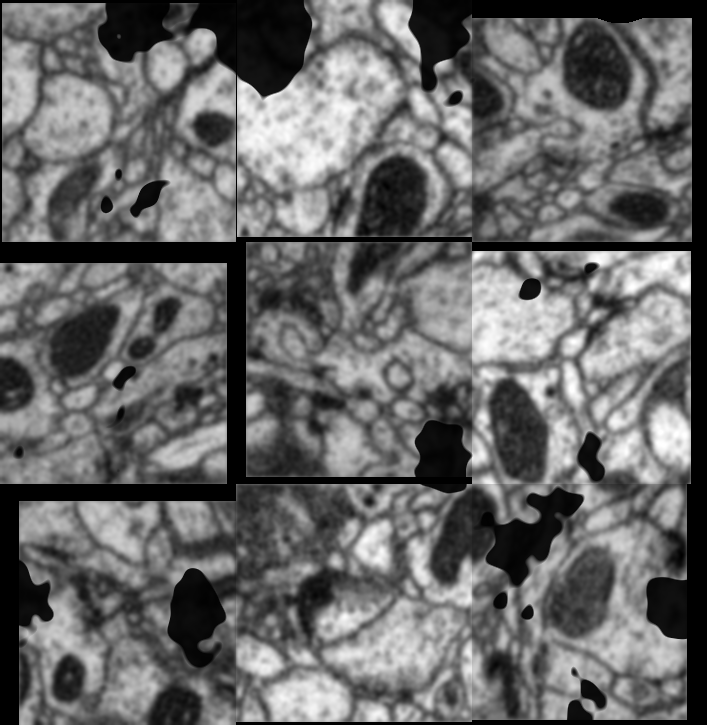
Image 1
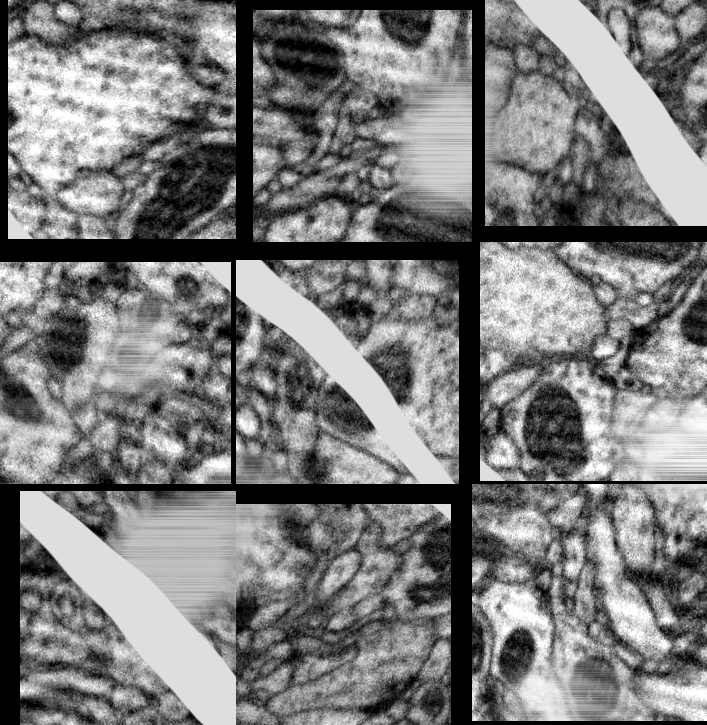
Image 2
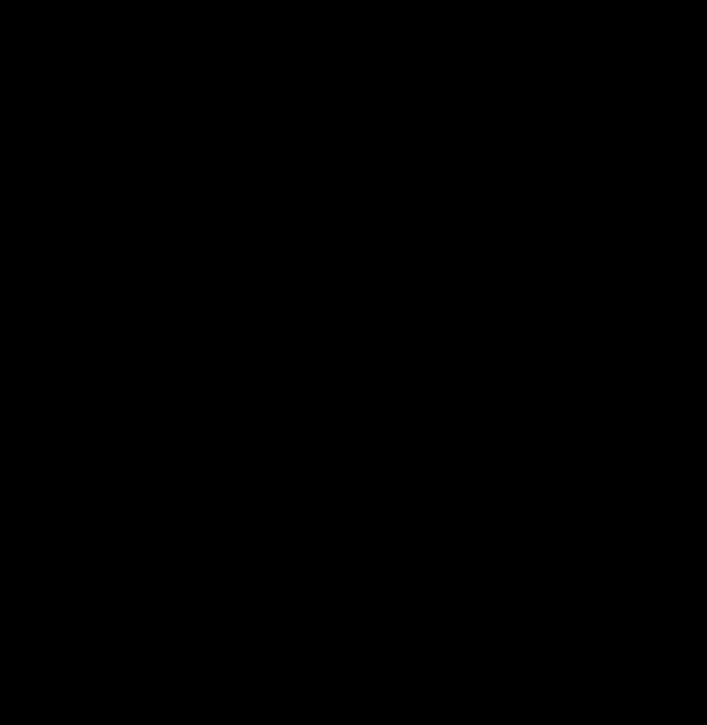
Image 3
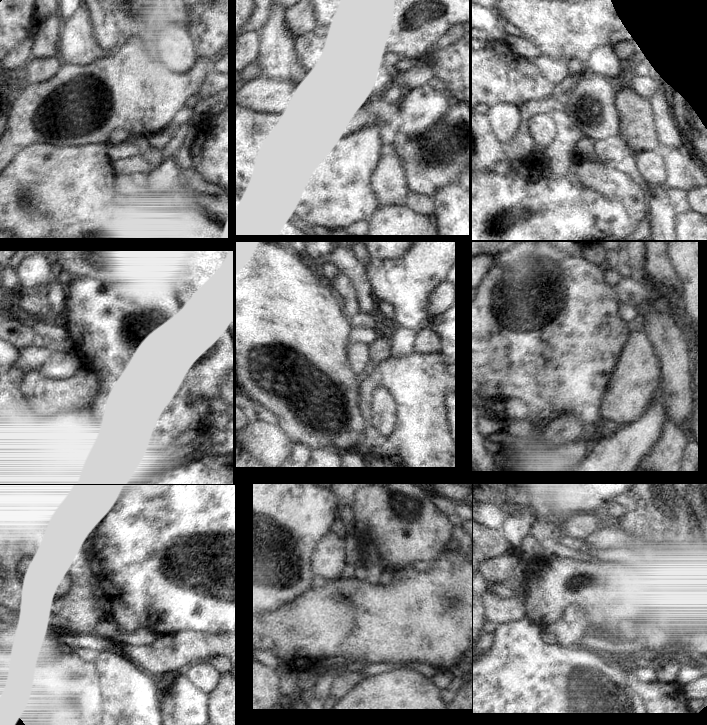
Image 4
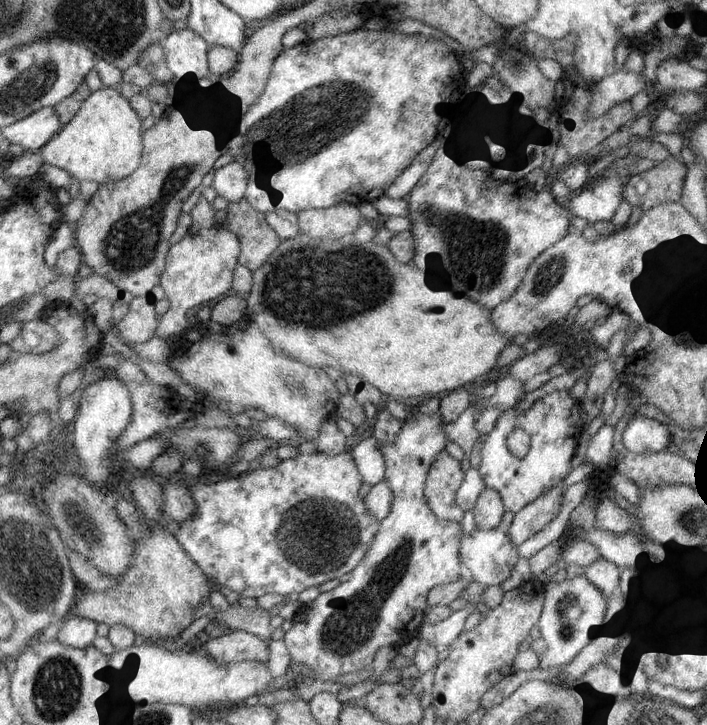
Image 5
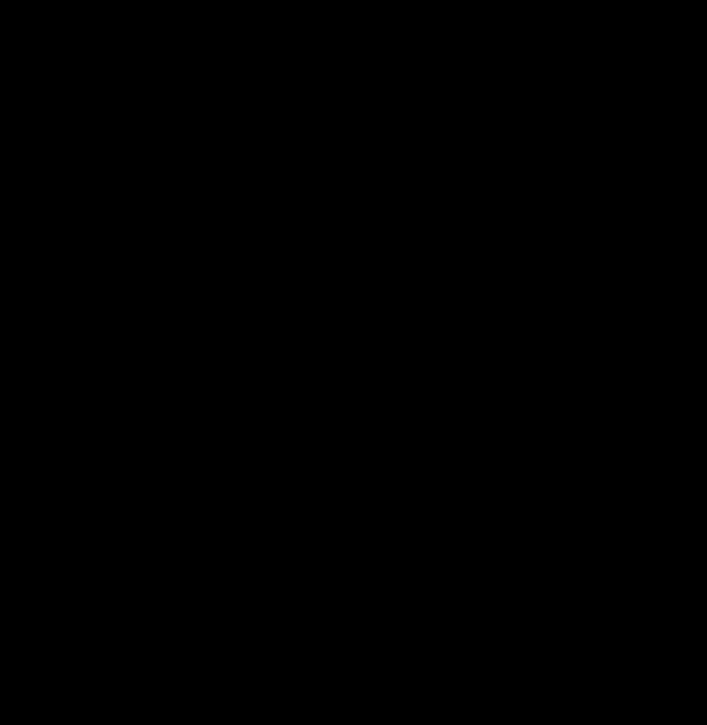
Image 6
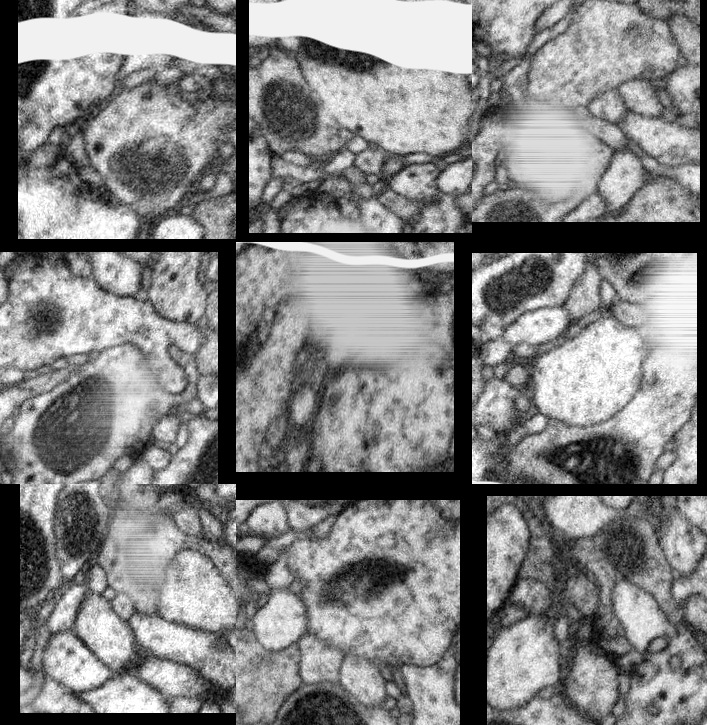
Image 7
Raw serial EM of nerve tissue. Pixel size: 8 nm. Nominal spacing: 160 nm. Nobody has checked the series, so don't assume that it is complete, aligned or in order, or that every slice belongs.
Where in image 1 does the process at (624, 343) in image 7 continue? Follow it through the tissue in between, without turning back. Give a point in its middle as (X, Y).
(77, 117)

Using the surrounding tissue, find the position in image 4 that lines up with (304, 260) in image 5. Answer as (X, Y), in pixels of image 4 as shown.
(300, 429)

